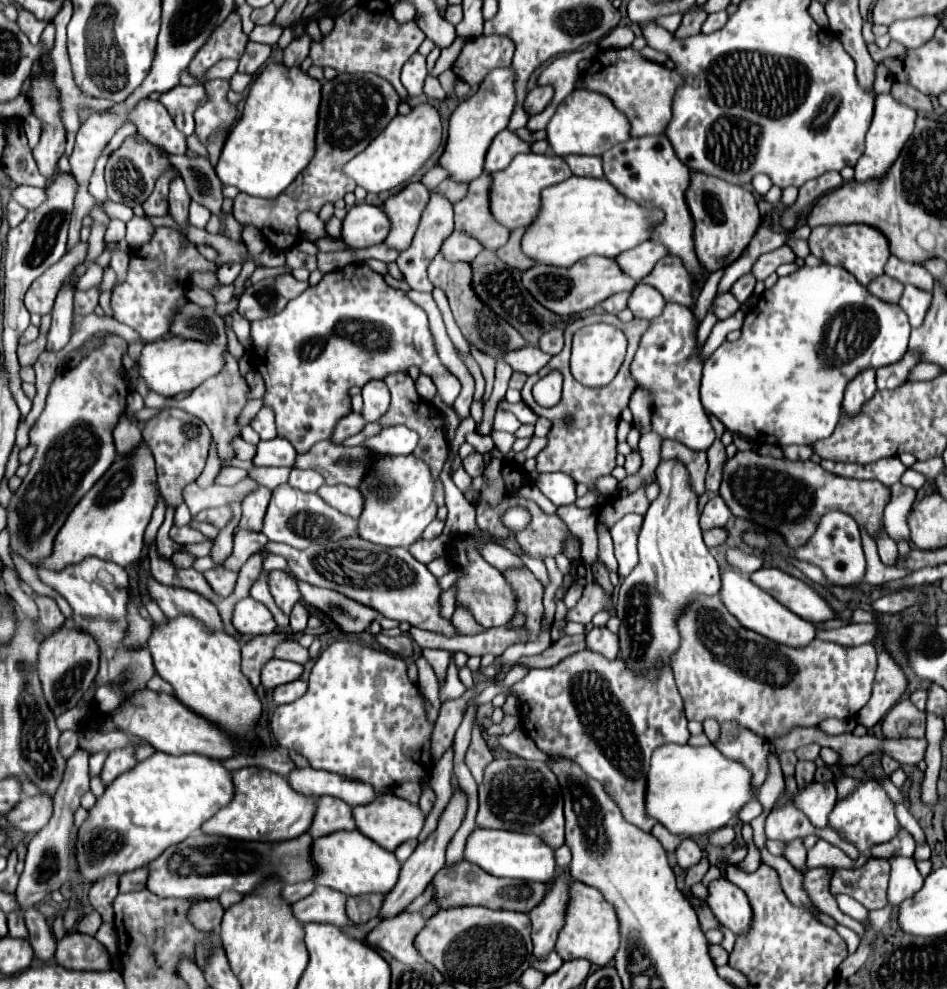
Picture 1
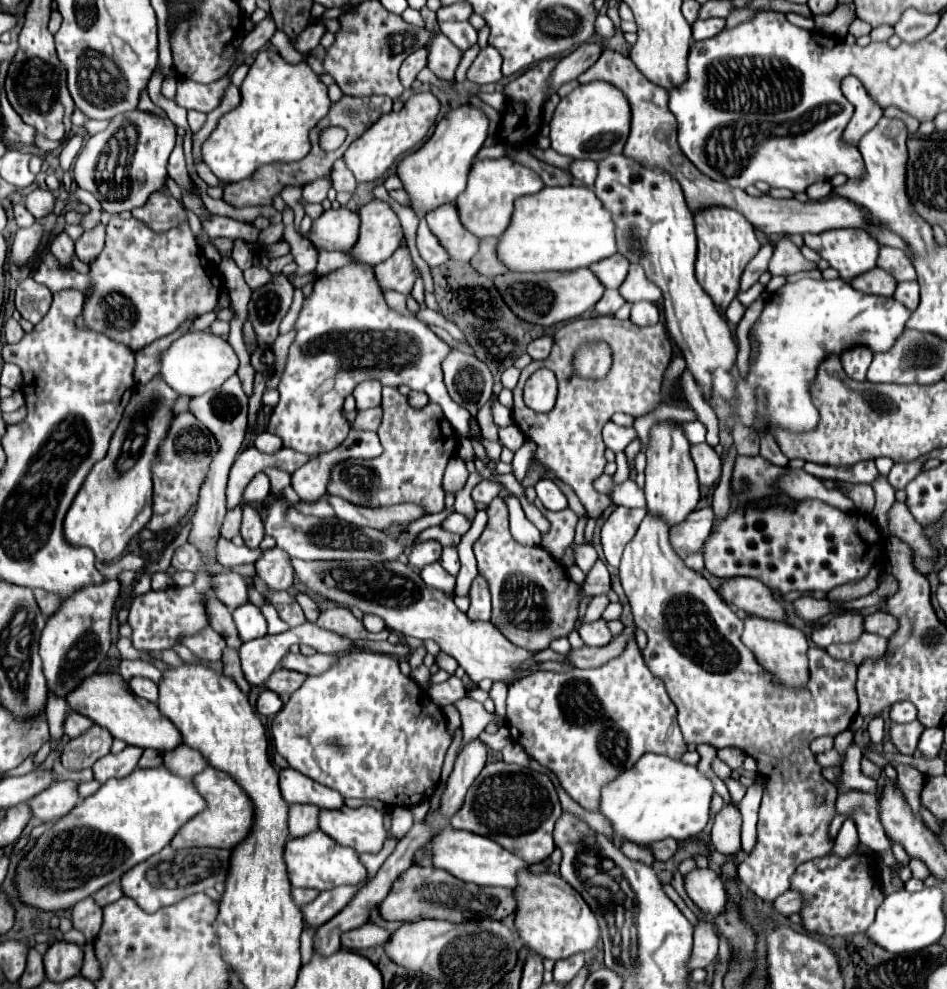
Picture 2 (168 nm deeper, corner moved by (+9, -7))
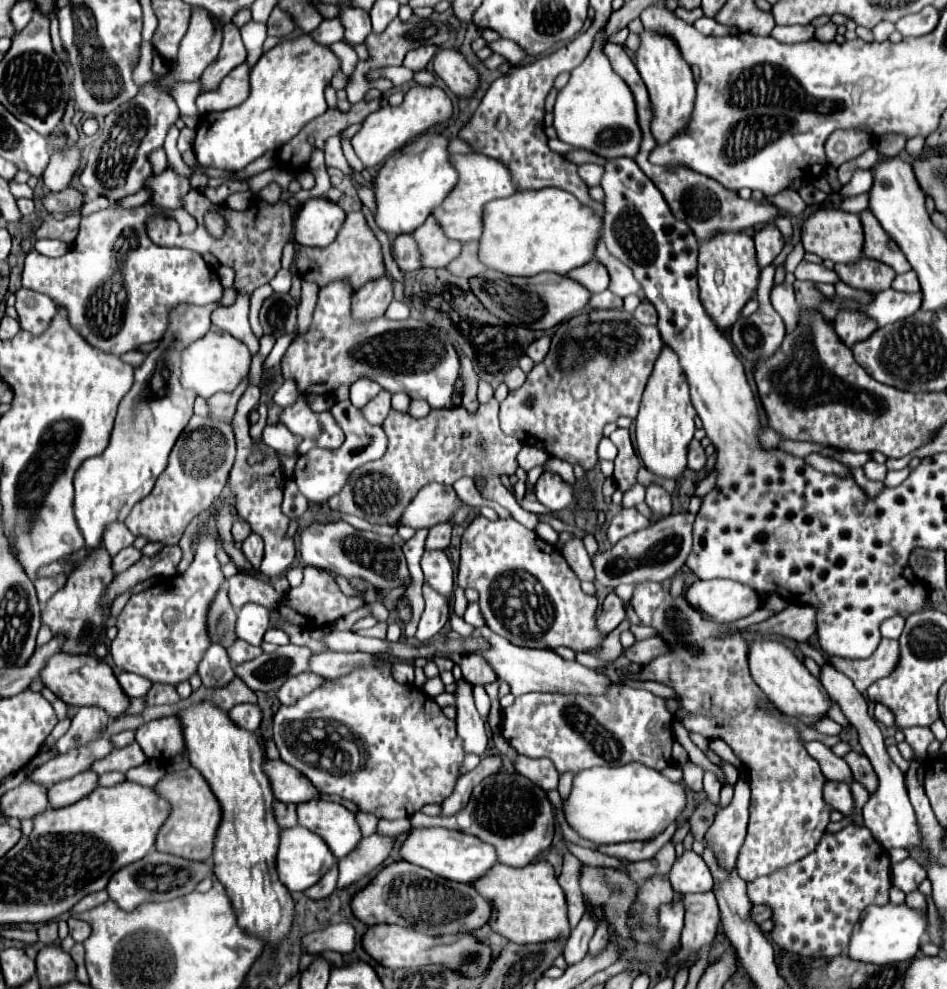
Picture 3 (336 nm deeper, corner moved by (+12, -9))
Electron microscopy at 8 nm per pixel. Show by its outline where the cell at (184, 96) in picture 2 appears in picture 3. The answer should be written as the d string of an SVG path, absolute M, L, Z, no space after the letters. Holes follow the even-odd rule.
M246 63L232 69L224 77L224 81L220 81L218 89L206 91L198 97L198 101L196 101L198 111L204 115L204 113L212 113L212 111L226 111L226 109L240 105L250 93L248 73L250 73L250 67Z

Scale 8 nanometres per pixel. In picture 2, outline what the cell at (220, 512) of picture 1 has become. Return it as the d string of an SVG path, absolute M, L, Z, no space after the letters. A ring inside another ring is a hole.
M235 507L235 511L227 511L225 523L221 527L221 535L225 539L233 539L235 535L239 535L239 527L241 527L241 507Z

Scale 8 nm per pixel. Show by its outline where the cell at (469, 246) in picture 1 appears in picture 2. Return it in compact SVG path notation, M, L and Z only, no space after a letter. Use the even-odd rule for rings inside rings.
M421 219L417 227L417 249L419 249L421 259L429 267L439 267L445 261L449 261L447 253L443 253L443 247L439 247L439 241L435 239L435 235L431 235L425 219Z

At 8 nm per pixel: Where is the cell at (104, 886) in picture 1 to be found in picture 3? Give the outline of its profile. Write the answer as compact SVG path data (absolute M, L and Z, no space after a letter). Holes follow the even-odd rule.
M70 917L70 919L68 919L68 927L70 927L70 937L72 937L76 943L86 941L86 939L90 937L90 933L92 933L92 927L90 927L86 921L76 919L76 917Z

